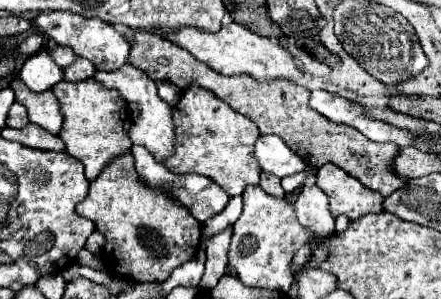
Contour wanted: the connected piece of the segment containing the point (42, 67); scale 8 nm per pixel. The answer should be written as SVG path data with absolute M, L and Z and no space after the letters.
M40 50L24 62L18 80L32 92L46 92L62 80L62 68L52 62L48 50Z

